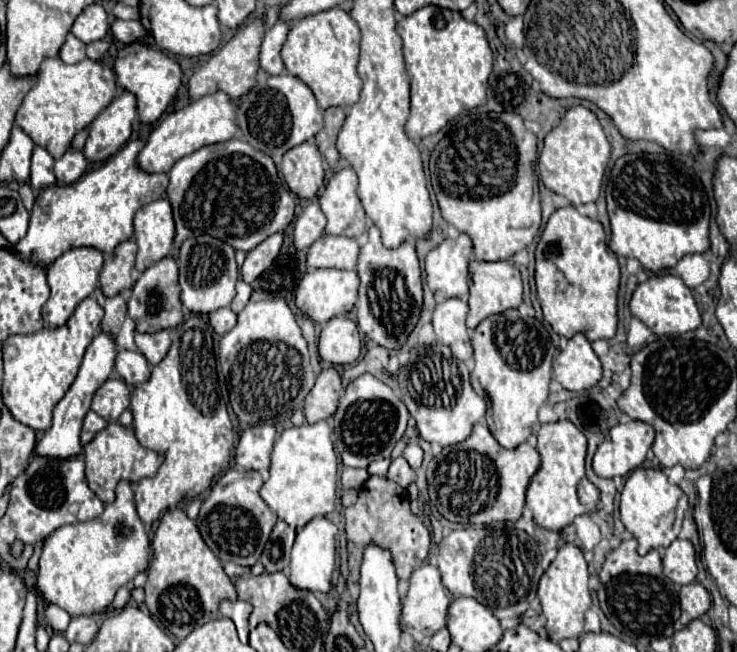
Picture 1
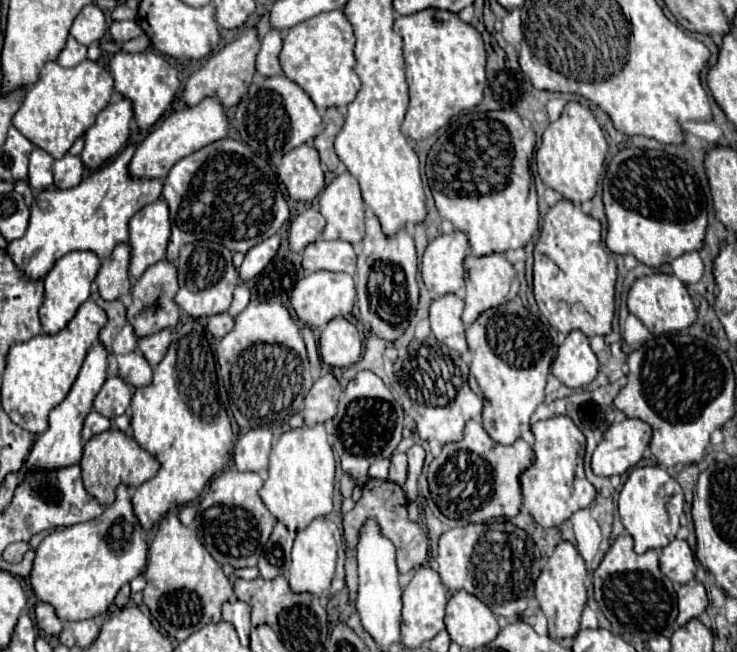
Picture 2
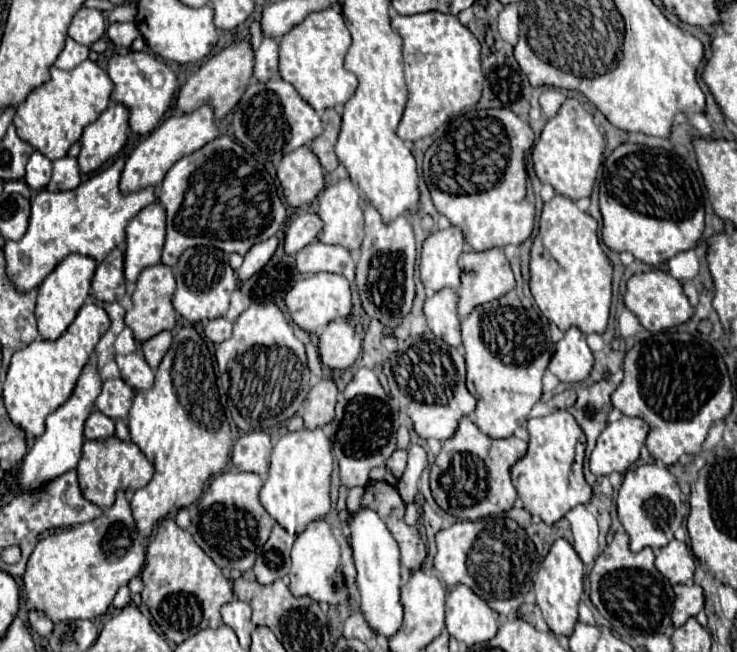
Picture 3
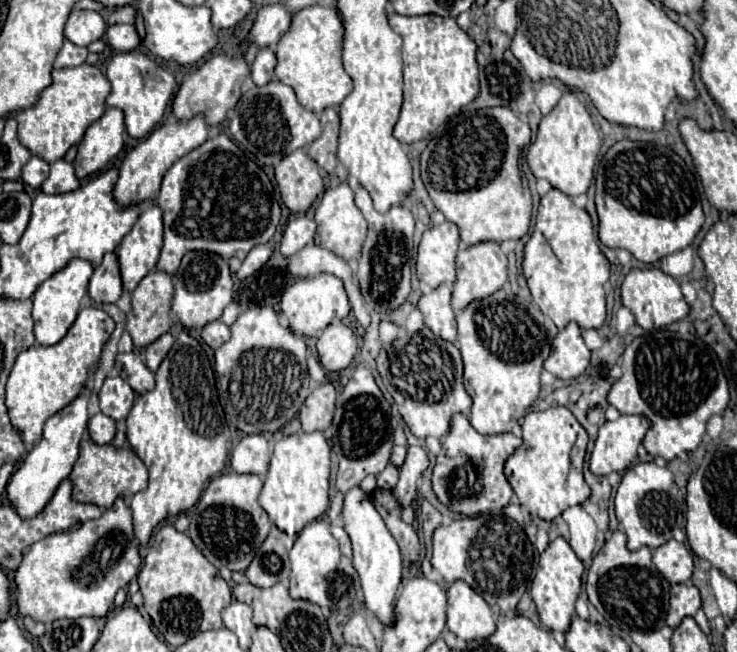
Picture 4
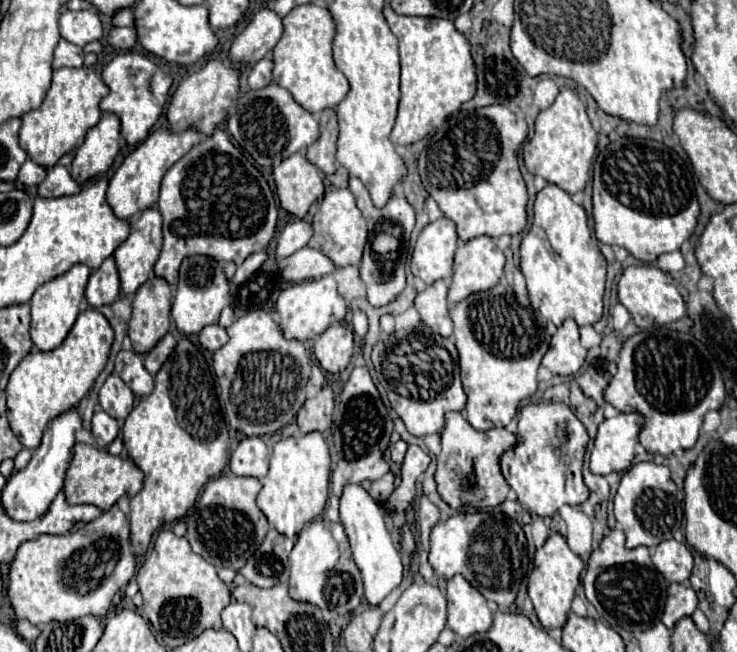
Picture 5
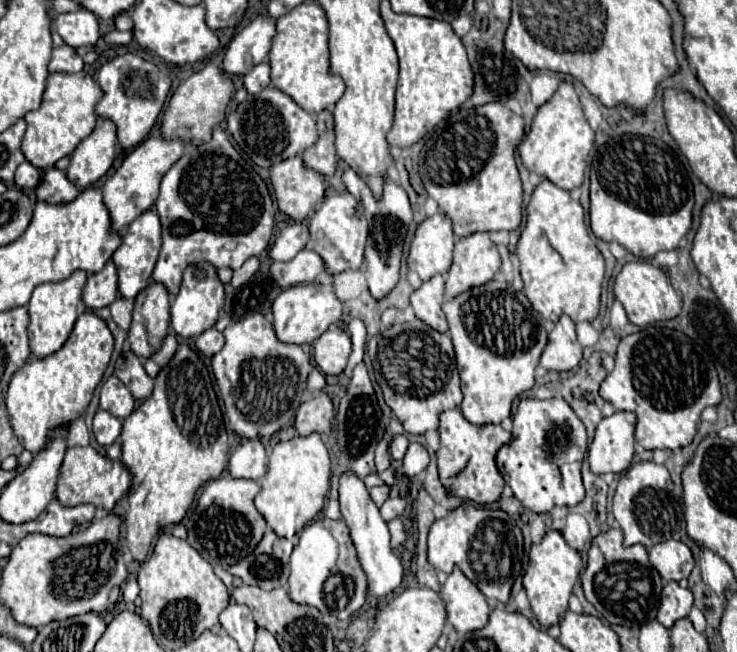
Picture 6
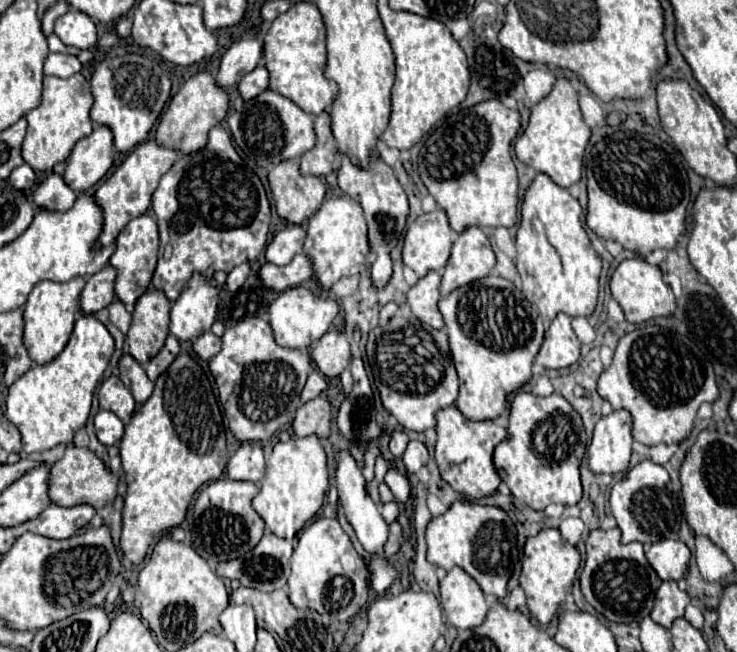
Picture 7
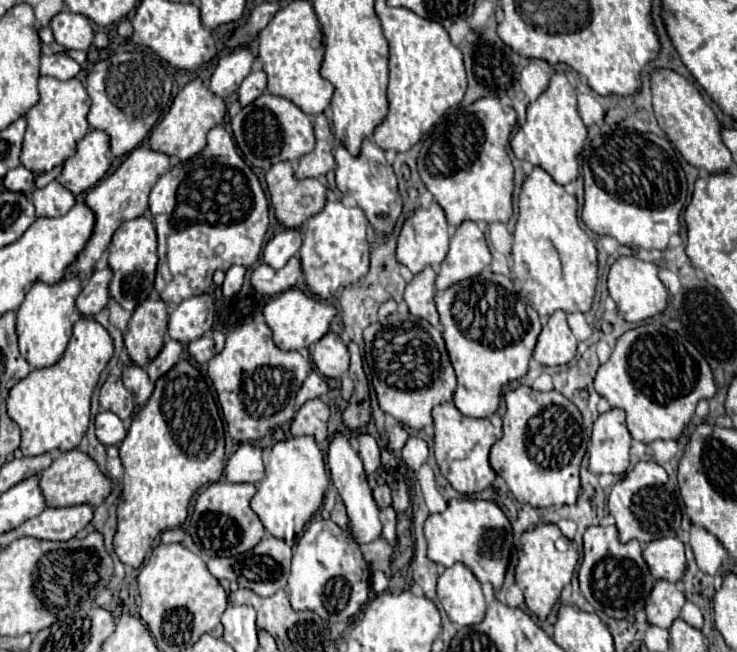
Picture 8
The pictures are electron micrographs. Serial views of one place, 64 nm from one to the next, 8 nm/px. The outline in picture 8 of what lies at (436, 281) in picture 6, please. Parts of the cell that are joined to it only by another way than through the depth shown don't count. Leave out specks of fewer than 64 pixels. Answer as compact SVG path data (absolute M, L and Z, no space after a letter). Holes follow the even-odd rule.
M430 266L424 268L420 274L412 278L412 282L406 284L404 302L408 304L410 314L420 316L436 326L440 320L434 306L434 280L436 280L436 272Z

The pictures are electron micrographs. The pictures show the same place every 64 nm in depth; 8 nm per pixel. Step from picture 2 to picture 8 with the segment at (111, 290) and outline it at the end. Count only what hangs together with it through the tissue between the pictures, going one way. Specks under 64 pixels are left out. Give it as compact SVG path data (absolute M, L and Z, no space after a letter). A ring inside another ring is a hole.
M110 268L94 270L94 274L88 280L88 284L82 288L82 292L76 298L76 308L78 308L80 314L94 316L106 306L106 302L110 298L110 294L108 294L110 278L112 278Z

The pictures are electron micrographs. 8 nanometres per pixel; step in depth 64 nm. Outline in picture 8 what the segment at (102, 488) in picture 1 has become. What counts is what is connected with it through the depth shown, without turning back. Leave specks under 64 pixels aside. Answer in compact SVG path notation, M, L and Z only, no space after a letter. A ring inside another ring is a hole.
M80 450L64 452L60 458L56 458L50 464L50 468L40 472L38 480L40 480L40 490L42 490L42 496L46 500L46 506L52 506L52 508L76 506L76 504L100 506L112 488L112 482L98 470L96 462Z

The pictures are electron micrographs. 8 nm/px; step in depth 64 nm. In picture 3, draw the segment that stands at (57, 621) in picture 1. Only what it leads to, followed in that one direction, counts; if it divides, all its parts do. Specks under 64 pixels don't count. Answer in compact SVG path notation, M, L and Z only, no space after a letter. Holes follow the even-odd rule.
M30 612L28 622L30 622L30 628L38 632L40 636L48 636L52 632L52 622L46 616L42 616L40 612Z

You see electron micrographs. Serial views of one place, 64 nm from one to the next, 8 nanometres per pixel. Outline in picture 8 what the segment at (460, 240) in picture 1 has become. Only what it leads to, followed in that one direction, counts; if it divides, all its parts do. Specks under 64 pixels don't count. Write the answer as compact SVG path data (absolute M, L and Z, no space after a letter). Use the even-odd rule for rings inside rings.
M432 202L430 208L416 208L410 218L404 220L402 230L398 234L396 242L396 260L404 266L408 266L414 274L418 274L424 266L440 264L446 258L448 252L448 240L450 240L450 228L444 218L444 210Z

